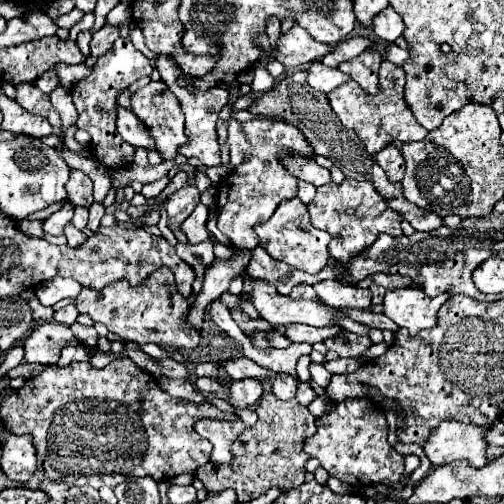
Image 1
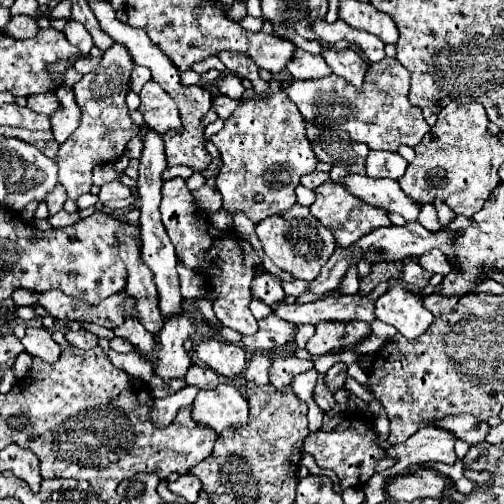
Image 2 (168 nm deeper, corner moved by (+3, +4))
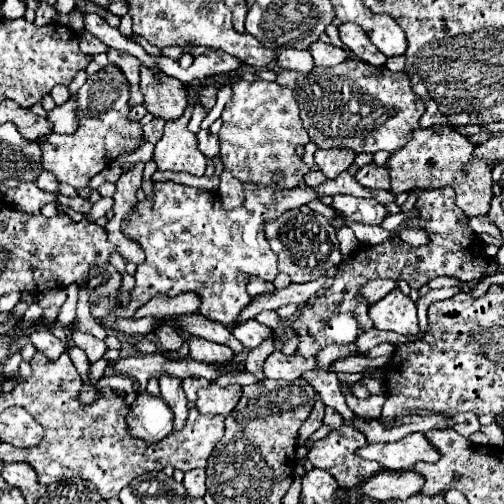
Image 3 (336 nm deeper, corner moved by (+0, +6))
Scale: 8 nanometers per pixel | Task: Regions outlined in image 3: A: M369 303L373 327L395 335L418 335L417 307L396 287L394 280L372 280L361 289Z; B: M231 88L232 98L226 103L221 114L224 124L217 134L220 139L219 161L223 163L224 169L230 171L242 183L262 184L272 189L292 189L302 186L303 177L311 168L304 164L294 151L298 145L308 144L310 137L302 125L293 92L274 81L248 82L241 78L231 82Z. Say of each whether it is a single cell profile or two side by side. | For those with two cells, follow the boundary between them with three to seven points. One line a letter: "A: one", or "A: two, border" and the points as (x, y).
A: two, border (396, 287), (382, 297), (369, 305)
B: one

